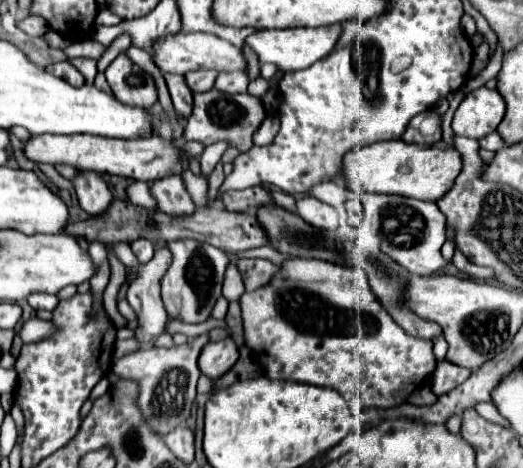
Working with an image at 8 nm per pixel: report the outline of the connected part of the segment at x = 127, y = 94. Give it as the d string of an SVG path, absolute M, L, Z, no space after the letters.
M119 54L105 70L107 82L119 102L125 102L129 106L139 106L149 110L153 104L157 104L157 90L153 78L139 70L127 54Z

